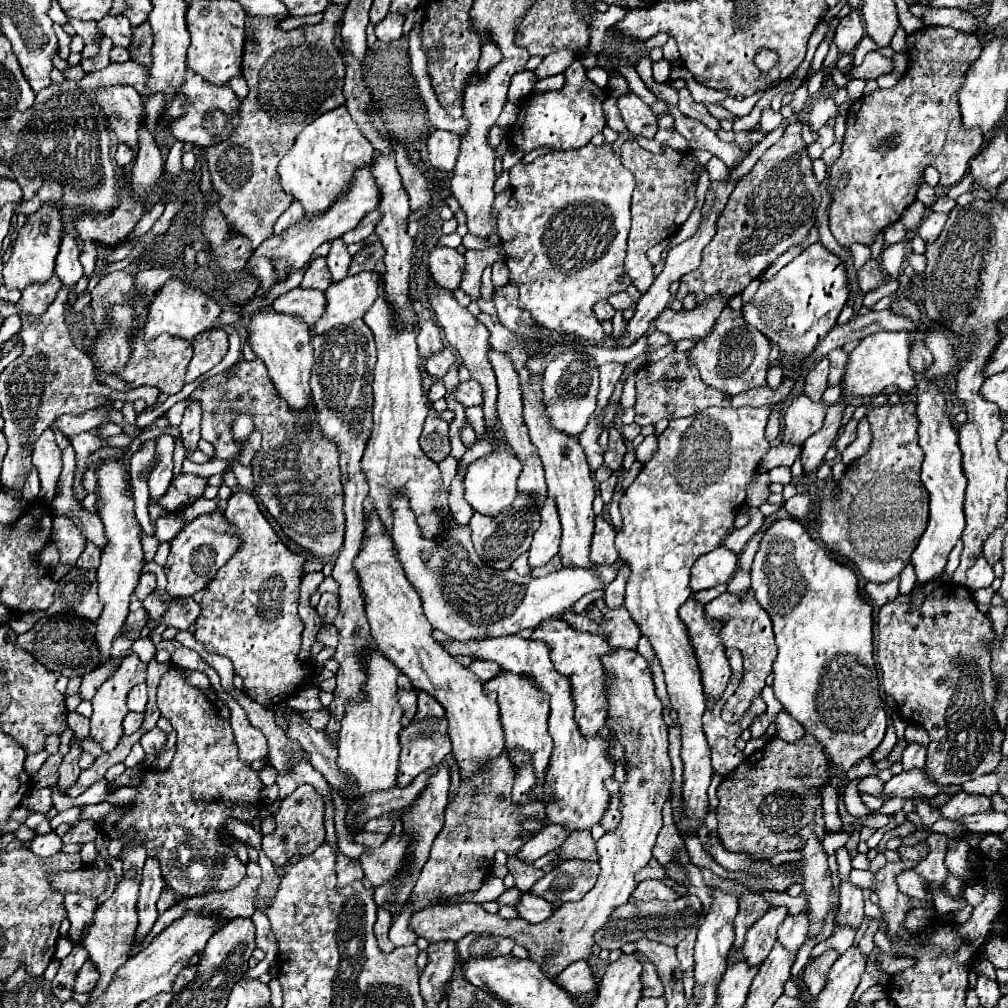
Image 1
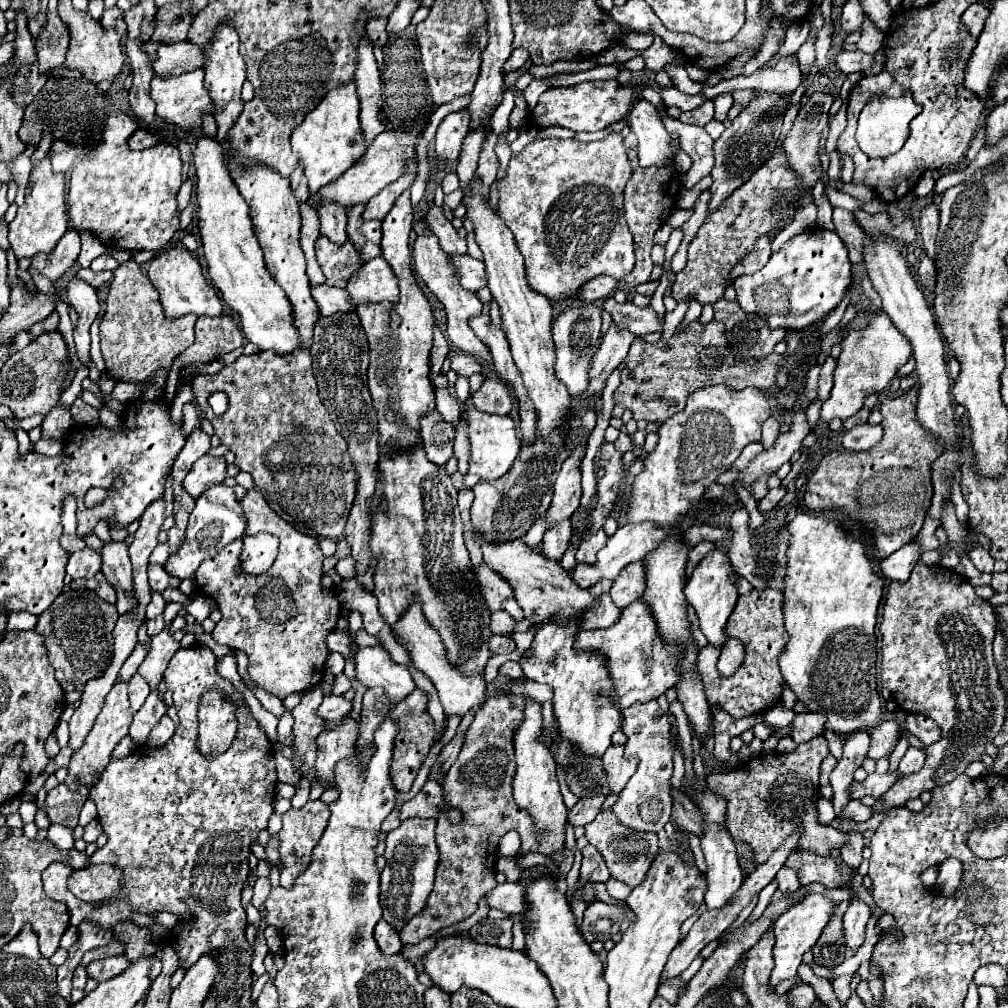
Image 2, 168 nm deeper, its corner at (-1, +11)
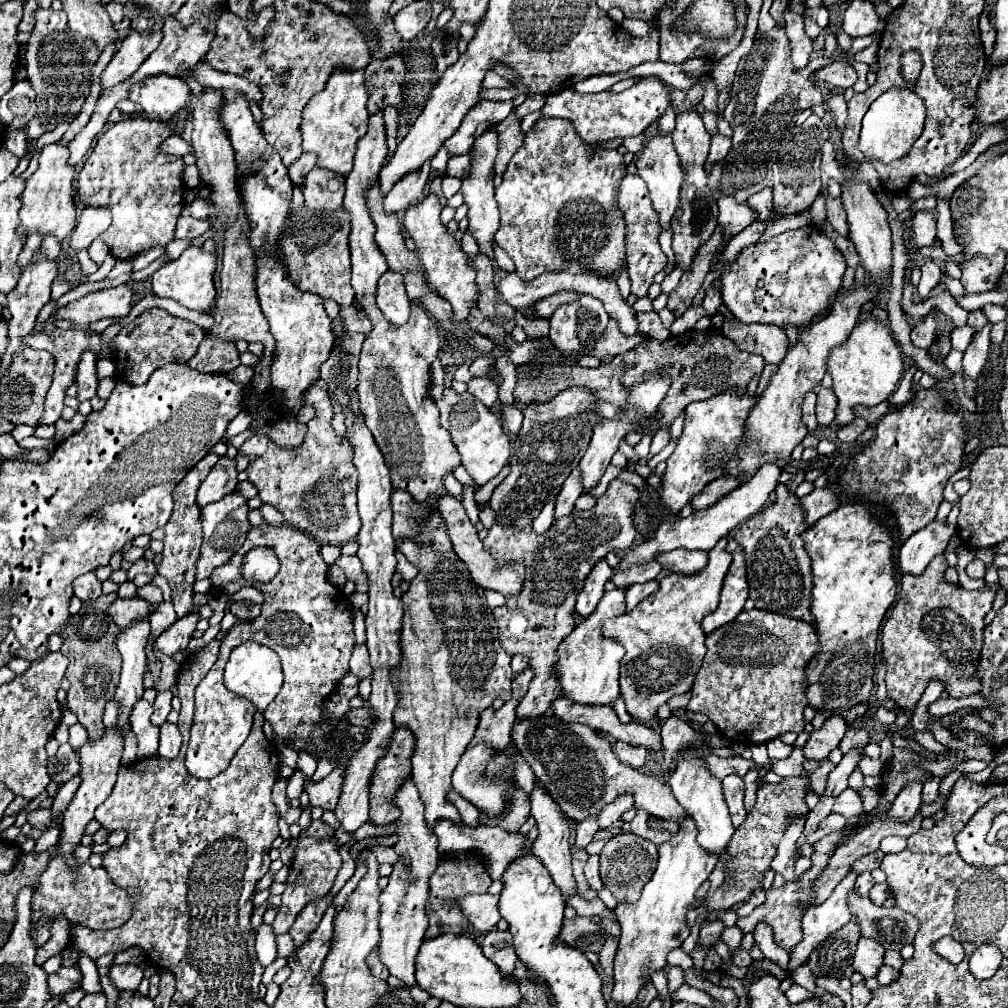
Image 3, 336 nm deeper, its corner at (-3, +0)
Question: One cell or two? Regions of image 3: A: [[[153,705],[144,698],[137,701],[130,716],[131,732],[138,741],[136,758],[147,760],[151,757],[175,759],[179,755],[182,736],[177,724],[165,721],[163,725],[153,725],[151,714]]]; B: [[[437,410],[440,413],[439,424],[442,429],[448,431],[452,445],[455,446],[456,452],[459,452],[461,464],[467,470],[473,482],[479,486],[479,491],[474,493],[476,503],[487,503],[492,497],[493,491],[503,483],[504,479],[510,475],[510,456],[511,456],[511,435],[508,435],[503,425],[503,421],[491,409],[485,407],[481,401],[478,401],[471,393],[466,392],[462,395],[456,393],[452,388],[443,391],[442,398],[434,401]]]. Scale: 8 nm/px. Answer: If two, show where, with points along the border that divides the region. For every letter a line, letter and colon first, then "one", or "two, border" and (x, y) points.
A: two, border (160, 726), (157, 747), (158, 755)
B: two, border (508, 462), (496, 476), (479, 486)

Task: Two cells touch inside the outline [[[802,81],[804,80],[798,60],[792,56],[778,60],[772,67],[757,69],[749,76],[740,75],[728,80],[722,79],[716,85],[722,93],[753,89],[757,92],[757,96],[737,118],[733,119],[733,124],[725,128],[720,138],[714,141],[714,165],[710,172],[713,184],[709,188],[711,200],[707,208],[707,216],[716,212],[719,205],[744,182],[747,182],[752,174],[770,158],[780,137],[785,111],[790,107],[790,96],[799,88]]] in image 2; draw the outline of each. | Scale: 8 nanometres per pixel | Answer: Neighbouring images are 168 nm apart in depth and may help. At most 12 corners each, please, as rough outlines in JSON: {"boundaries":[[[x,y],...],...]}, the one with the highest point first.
{"boundaries":[[[795,56],[749,76],[722,79],[722,93],[753,89],[790,97],[804,80]],[[757,90],[714,141],[707,216],[770,158],[790,97]]]}

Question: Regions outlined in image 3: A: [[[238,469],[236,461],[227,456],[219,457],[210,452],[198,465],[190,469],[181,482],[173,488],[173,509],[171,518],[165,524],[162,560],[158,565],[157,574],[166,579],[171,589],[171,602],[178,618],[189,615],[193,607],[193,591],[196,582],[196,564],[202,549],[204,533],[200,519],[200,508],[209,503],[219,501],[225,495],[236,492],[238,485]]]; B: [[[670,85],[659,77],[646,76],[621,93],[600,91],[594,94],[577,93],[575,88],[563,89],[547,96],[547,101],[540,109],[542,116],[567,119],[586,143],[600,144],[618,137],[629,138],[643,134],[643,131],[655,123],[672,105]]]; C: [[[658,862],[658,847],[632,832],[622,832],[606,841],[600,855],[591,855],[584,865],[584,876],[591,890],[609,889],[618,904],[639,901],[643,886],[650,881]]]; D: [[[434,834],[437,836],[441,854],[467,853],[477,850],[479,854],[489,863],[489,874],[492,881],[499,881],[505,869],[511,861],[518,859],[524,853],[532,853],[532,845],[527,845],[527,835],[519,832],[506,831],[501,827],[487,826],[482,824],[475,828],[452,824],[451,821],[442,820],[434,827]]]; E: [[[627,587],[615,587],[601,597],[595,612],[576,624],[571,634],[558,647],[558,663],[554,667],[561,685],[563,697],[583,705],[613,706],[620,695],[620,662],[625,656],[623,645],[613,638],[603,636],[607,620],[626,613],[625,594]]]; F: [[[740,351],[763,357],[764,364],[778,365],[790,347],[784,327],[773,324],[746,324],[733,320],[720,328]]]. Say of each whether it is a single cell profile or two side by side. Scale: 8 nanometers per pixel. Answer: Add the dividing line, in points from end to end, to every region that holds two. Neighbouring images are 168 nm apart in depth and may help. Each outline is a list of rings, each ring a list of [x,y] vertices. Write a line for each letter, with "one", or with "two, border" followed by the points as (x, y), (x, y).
A: two, border (220, 457), (198, 486), (195, 500), (199, 508)
B: one
C: two, border (599, 855), (598, 870), (604, 887)
D: one
E: one
F: one

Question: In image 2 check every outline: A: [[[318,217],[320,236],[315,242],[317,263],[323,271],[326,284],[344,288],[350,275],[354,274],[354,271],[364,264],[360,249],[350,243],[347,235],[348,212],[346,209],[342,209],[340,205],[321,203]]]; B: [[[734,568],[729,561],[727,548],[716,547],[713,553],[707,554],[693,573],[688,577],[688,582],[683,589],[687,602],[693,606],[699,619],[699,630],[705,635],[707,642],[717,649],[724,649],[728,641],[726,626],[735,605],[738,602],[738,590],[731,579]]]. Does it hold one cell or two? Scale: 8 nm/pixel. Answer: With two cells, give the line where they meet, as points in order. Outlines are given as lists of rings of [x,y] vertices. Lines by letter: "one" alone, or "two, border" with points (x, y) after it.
A: two, border (320, 235), (325, 235), (338, 244), (349, 243)
B: one

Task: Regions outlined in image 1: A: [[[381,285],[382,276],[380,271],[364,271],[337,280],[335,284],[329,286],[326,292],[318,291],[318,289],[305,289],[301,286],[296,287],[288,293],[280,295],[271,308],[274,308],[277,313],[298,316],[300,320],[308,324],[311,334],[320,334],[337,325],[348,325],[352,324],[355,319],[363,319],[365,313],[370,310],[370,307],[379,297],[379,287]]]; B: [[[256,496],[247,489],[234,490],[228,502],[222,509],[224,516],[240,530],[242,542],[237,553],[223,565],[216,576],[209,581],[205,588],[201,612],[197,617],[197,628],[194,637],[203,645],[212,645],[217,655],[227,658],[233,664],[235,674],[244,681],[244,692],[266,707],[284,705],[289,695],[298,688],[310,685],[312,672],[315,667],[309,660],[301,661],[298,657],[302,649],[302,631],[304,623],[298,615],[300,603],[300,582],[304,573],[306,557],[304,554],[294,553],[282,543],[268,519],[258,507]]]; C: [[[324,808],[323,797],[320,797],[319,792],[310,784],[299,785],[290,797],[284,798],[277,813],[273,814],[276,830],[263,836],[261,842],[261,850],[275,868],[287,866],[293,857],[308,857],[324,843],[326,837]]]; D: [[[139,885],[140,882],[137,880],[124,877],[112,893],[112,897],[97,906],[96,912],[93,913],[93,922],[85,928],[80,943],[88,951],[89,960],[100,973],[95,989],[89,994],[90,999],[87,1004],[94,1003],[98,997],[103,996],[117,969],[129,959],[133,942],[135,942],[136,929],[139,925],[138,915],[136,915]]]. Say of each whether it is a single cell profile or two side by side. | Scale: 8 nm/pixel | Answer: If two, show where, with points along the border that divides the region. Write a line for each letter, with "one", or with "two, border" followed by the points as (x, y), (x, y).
A: two, border (325, 292), (326, 304), (324, 311), (317, 321), (309, 327)
B: one
C: one
D: one

